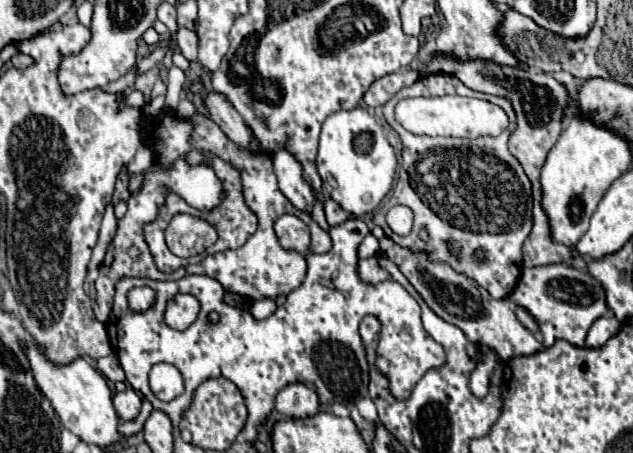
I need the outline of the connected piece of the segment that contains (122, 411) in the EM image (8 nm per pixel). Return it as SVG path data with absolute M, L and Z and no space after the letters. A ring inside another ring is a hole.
M127 387L123 393L115 393L113 407L121 421L133 421L141 409L141 397L131 387Z

